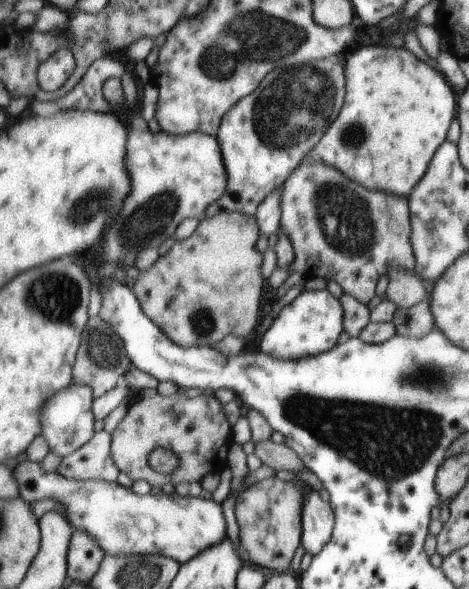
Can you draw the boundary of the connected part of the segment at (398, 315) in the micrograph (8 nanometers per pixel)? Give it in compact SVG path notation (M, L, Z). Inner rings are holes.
M424 299L410 308L397 307L393 323L398 335L420 339L435 326L429 301Z

